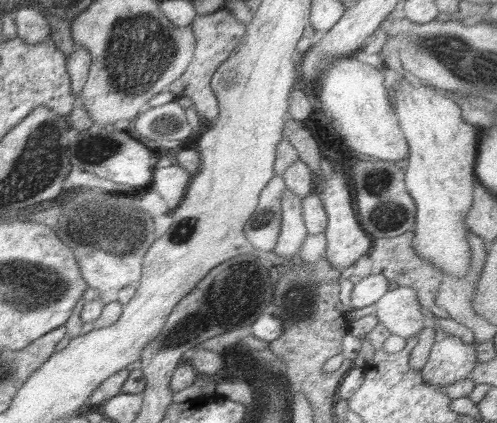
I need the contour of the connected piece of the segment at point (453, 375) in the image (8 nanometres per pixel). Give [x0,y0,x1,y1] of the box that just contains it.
[421,328,477,386]

